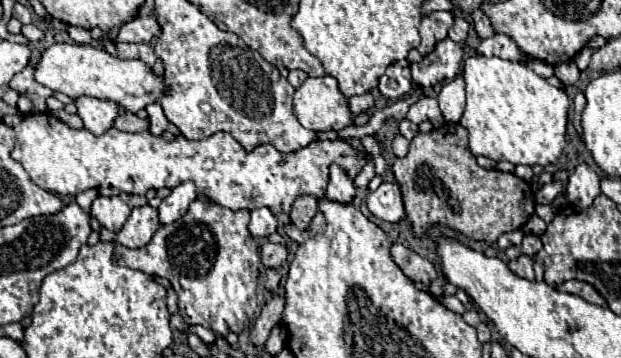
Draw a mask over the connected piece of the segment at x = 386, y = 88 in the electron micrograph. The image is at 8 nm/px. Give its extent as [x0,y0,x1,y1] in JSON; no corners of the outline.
[379,65,413,101]

